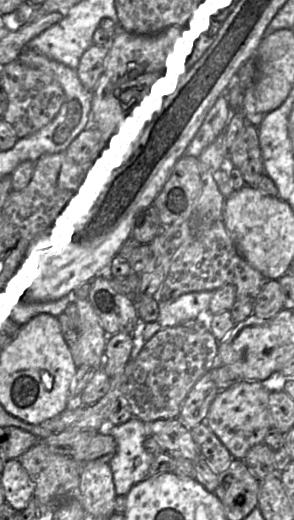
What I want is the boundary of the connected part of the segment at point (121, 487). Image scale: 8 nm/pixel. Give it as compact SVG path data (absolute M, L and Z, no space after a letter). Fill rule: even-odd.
M133 416L130 420L119 425L108 425L108 433L117 442L117 452L109 462L113 474L115 492L117 495L127 495L131 488L148 477L149 468L155 459L155 455L144 448L144 440L150 437L150 425Z

